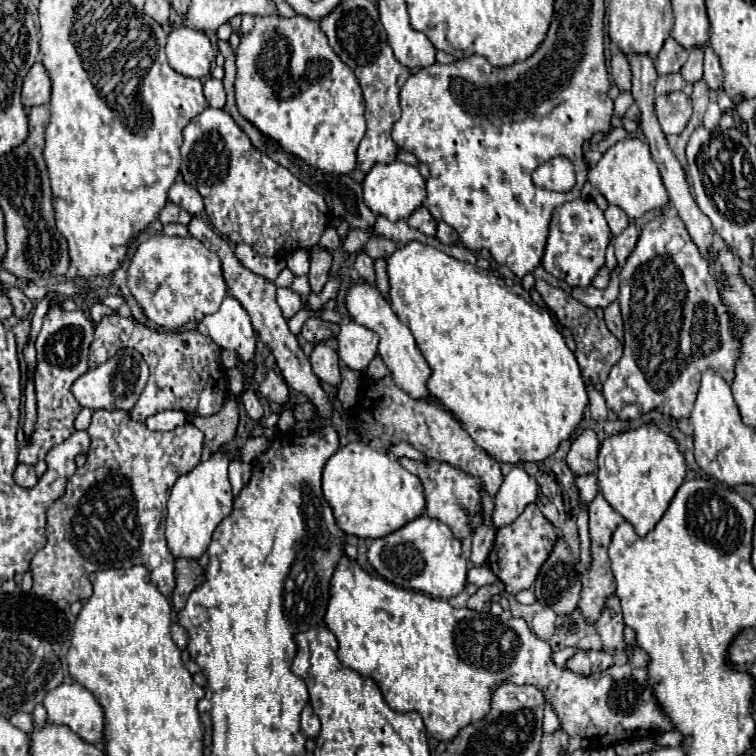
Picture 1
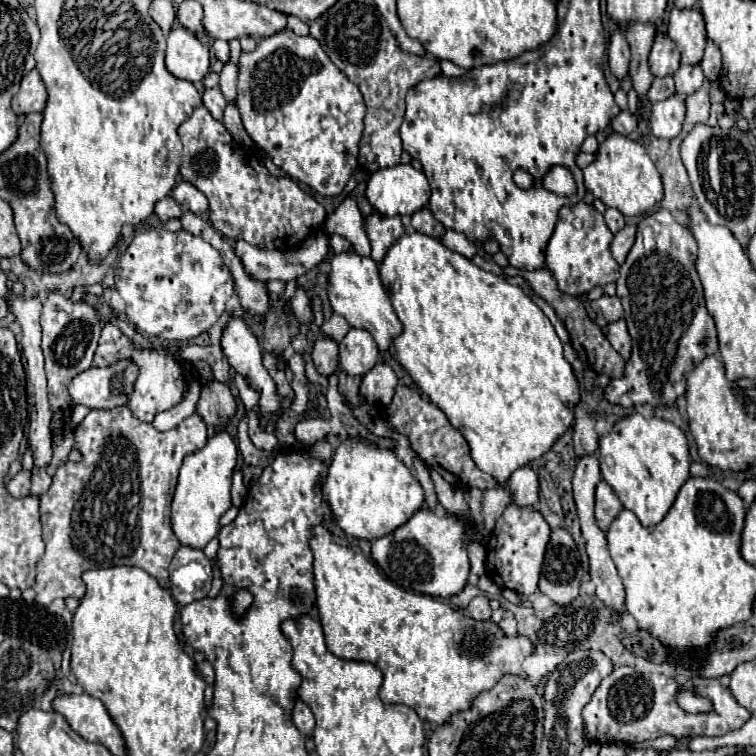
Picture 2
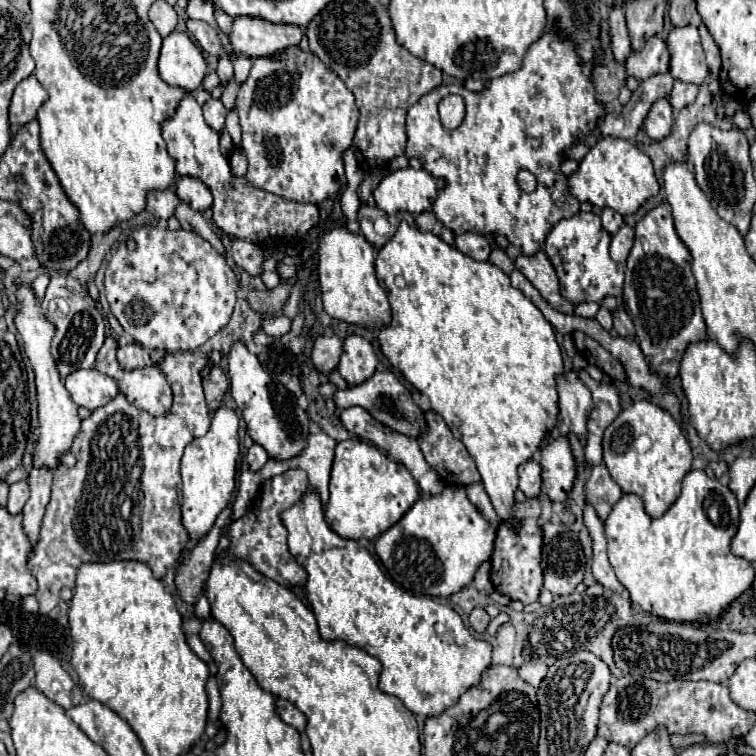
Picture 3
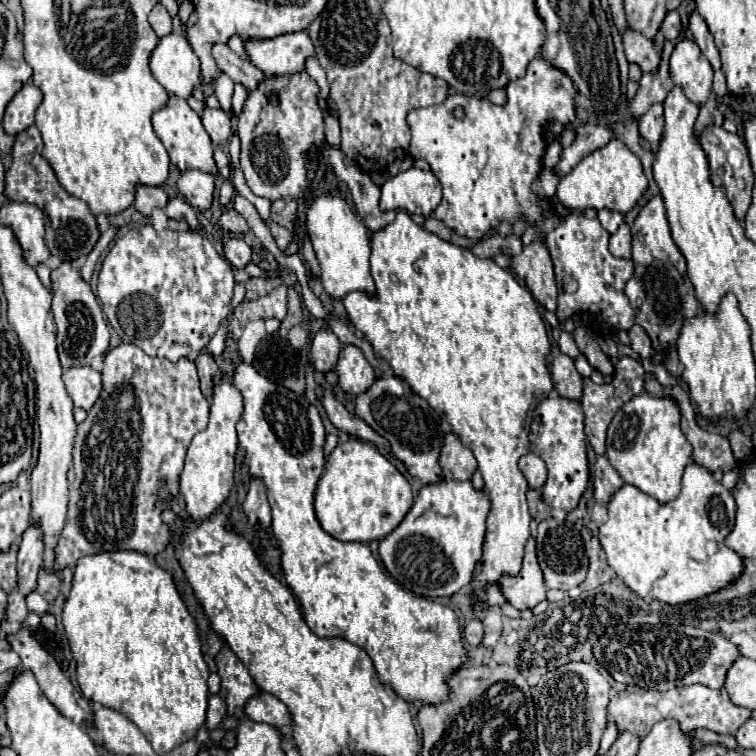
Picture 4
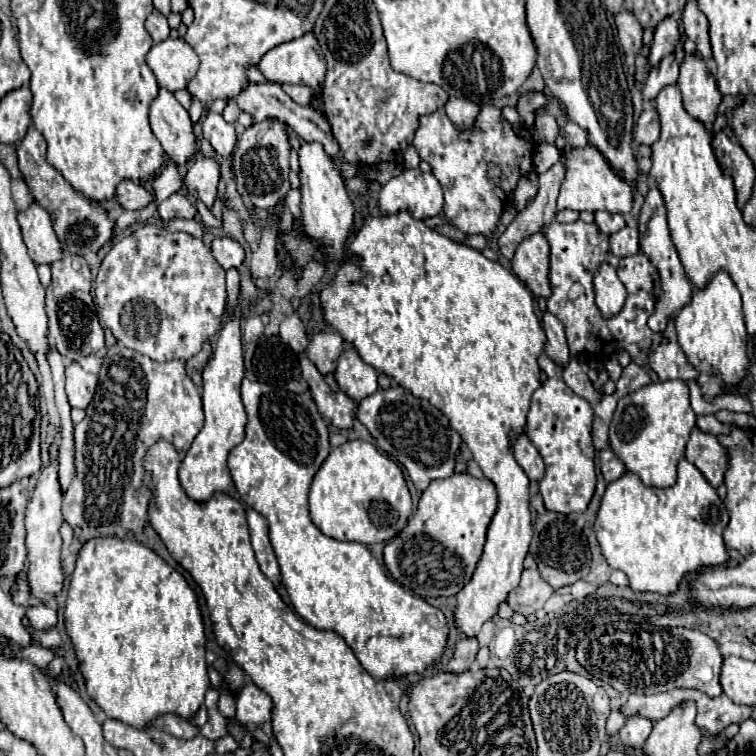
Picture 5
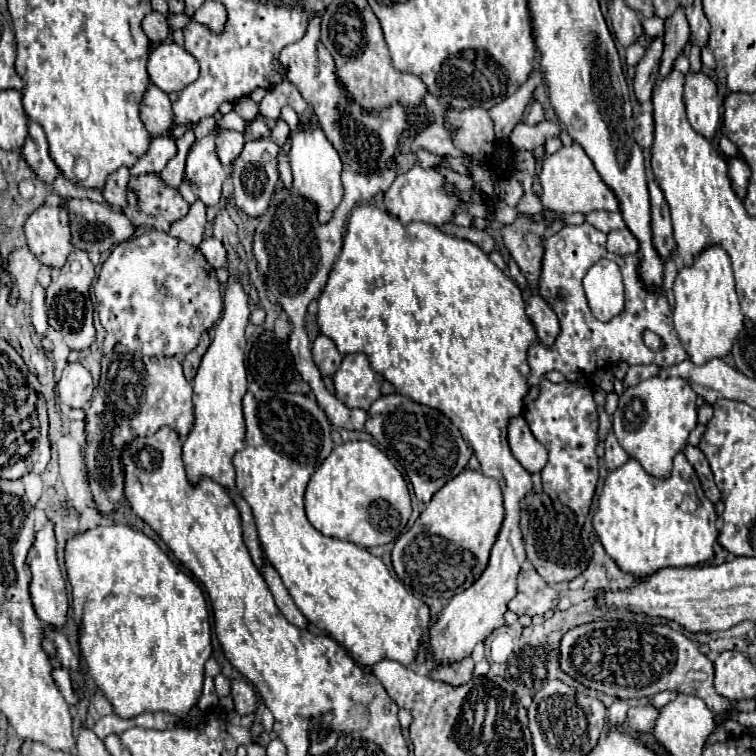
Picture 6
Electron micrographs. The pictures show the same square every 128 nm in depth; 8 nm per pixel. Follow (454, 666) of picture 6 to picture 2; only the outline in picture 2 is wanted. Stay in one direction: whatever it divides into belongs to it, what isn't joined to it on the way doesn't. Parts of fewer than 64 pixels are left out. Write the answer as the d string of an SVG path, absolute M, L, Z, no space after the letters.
M486 596L472 598L472 602L468 604L468 614L476 620L488 620L492 616L492 608L488 604L488 598Z

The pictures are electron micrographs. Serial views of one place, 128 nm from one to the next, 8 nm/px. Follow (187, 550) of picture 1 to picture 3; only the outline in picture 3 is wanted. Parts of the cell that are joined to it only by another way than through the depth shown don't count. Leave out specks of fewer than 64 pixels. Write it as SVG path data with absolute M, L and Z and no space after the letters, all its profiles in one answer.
M222 406L222 408L218 408L214 412L210 430L202 438L196 438L186 446L184 456L182 456L182 464L180 464L180 468L182 468L182 504L180 504L182 526L186 528L186 532L188 532L188 536L192 540L204 538L210 532L210 528L214 526L216 516L228 506L228 502L232 498L232 490L236 486L236 460L238 460L238 454L240 454L240 448L238 448L238 418L236 418L234 410Z

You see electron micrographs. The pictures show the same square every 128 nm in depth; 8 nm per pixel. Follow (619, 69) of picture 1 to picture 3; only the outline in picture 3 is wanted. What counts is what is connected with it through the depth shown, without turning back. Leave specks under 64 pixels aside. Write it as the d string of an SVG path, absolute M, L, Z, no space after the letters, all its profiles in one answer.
M620 6L612 8L612 12L610 12L610 46L612 46L614 60L624 64L632 50L630 50L630 38L628 38L628 30L626 30L624 10Z

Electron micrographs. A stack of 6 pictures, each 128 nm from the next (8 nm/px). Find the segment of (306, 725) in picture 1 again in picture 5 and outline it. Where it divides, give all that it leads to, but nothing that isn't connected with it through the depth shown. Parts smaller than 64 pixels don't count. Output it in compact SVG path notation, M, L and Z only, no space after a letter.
M246 684L236 694L236 720L240 724L256 724L262 726L264 722L270 722L272 716L272 698L260 690L256 684Z

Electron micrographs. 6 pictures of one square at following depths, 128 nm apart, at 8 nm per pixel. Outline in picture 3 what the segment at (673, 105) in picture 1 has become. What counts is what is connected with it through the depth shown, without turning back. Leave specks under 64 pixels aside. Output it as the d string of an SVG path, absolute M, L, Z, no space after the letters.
M662 98L656 104L652 104L652 108L644 120L644 130L652 140L662 140L672 132L672 126L674 126L672 106L670 106L668 98Z

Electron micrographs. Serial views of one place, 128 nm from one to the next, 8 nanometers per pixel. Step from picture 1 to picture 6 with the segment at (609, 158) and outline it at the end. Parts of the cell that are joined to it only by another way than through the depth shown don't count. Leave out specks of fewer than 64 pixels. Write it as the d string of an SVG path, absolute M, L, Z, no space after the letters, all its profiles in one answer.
M580 144L572 146L562 146L556 154L548 156L540 174L540 184L542 184L542 204L544 208L552 208L558 214L588 214L594 210L606 210L614 212L620 208L616 194L612 192L610 186L604 184L600 174L596 172L592 160L580 148Z

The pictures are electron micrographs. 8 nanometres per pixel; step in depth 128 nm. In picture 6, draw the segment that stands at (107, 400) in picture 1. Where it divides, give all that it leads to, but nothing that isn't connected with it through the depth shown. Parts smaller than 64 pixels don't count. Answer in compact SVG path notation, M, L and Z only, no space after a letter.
M72 362L64 368L56 390L62 404L70 408L86 408L94 392L94 382L80 362Z

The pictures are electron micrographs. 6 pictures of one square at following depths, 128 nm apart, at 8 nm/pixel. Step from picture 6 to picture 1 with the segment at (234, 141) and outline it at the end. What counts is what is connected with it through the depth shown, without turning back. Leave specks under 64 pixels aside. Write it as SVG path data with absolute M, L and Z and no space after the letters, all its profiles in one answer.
M206 78L204 82L204 96L208 100L208 104L212 108L224 108L224 102L226 102L226 94L224 94L224 86L222 86L222 80L216 80L216 78Z

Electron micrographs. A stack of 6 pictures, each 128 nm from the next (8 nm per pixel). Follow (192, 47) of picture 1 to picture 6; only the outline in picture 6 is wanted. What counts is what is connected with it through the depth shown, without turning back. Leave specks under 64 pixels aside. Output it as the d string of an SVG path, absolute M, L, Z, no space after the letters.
M162 42L150 52L148 74L164 92L180 92L198 78L198 60L176 42Z

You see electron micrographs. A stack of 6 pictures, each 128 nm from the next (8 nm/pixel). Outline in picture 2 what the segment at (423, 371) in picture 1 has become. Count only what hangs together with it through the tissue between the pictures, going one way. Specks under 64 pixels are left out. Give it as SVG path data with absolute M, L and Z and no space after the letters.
M342 252L342 254L334 256L334 260L330 264L332 264L332 272L330 272L328 298L330 298L334 312L344 316L350 326L372 332L380 352L392 350L392 342L394 342L394 338L398 338L402 334L404 326L398 320L398 316L390 304L390 298L386 294L386 288L380 282L376 262L372 258L358 256L356 252Z

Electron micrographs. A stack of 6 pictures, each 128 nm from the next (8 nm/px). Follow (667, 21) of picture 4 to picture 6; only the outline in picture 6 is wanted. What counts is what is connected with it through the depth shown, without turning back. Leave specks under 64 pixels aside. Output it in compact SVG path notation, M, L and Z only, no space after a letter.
M662 36L652 38L652 42L646 48L644 58L636 66L634 92L636 92L636 98L638 98L640 104L644 104L644 100L650 100L650 96L652 96L652 88L654 88L654 82L656 82L656 74L658 74L662 50L664 50Z

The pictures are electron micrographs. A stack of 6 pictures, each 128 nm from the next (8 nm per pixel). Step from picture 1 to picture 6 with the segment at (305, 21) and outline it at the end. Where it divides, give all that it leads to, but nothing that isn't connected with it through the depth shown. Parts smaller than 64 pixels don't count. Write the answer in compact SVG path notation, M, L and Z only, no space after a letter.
M262 136L262 138L256 138L256 140L246 140L244 144L244 150L240 152L240 156L232 162L232 184L234 184L234 202L236 206L246 212L248 216L256 218L260 216L272 196L274 196L274 190L276 190L276 182L280 178L280 172L278 172L278 144L270 138L270 136Z

